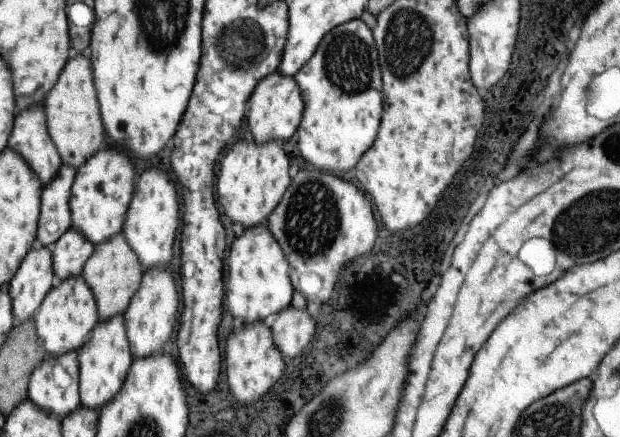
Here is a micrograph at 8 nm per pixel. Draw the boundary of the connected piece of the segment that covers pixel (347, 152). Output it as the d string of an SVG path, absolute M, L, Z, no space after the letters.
M359 17L332 28L293 77L303 103L296 128L301 158L314 169L333 175L353 168L375 140L383 110L381 76L372 32Z

